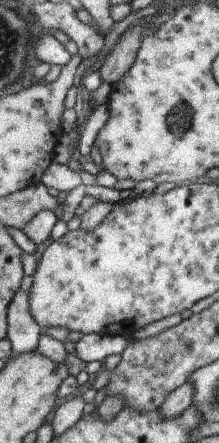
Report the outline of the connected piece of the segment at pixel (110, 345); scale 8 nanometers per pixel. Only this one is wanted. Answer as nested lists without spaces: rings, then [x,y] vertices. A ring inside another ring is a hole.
[[[84,334],[74,345],[78,359],[102,362],[107,355],[120,354],[128,342],[125,336],[113,334]]]

